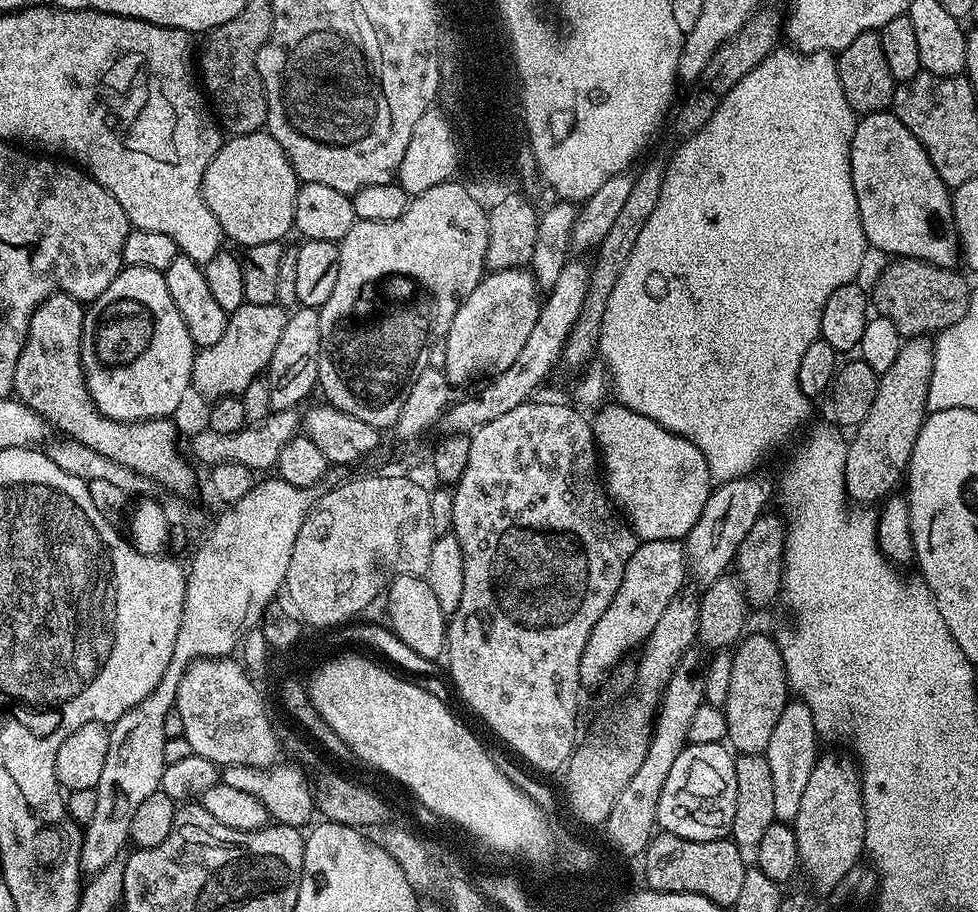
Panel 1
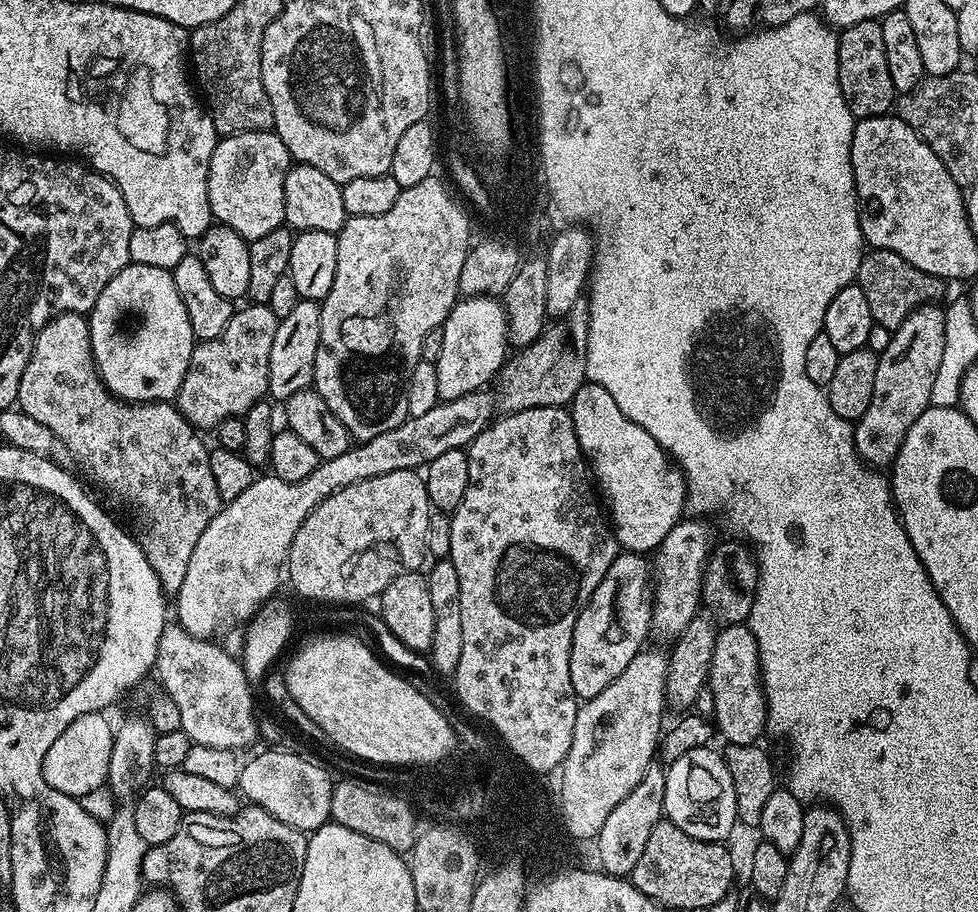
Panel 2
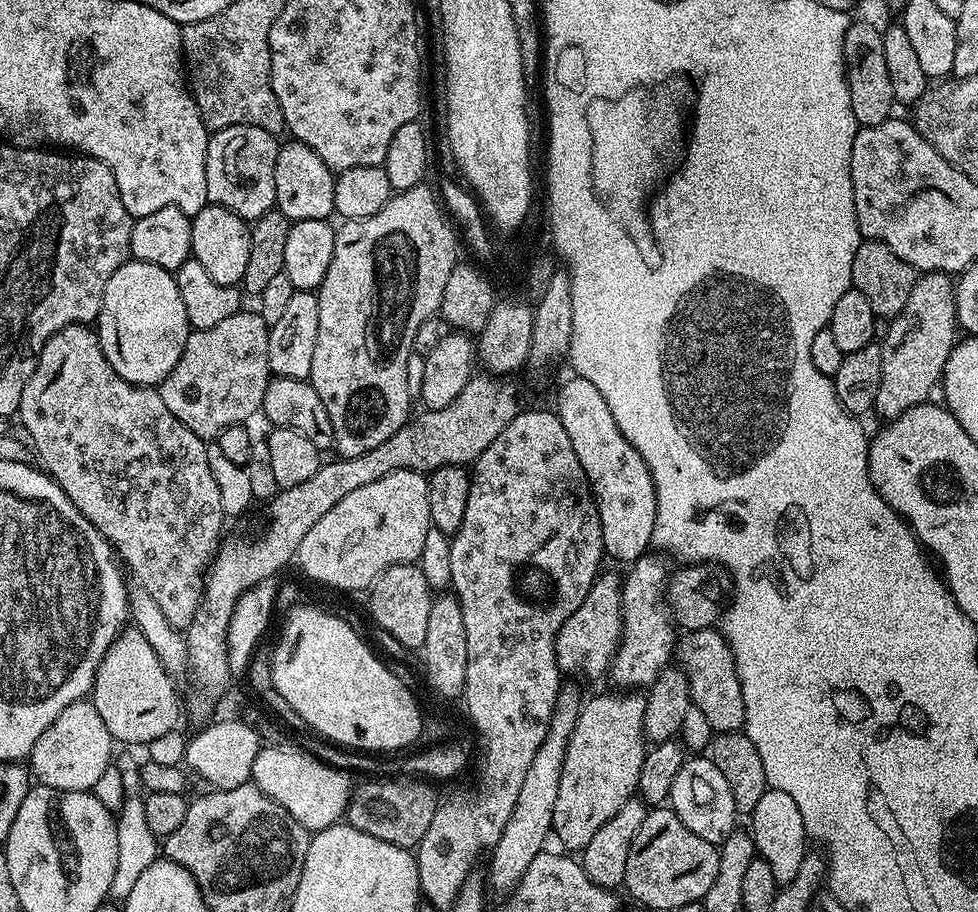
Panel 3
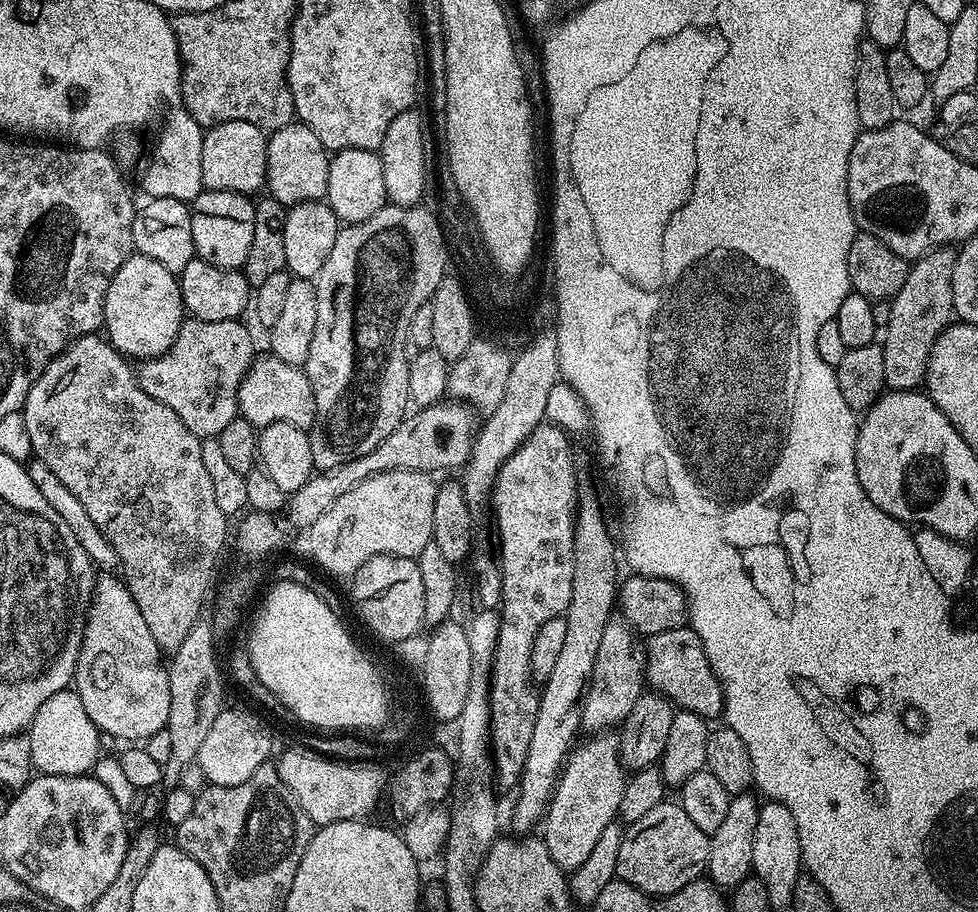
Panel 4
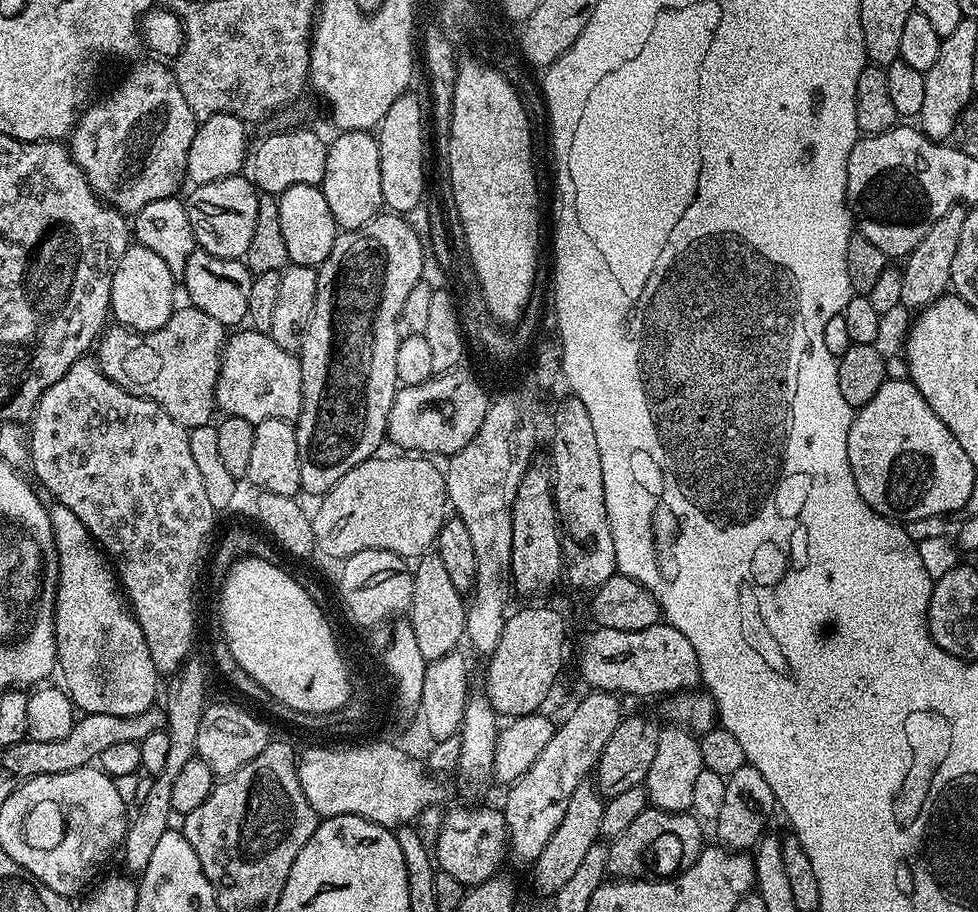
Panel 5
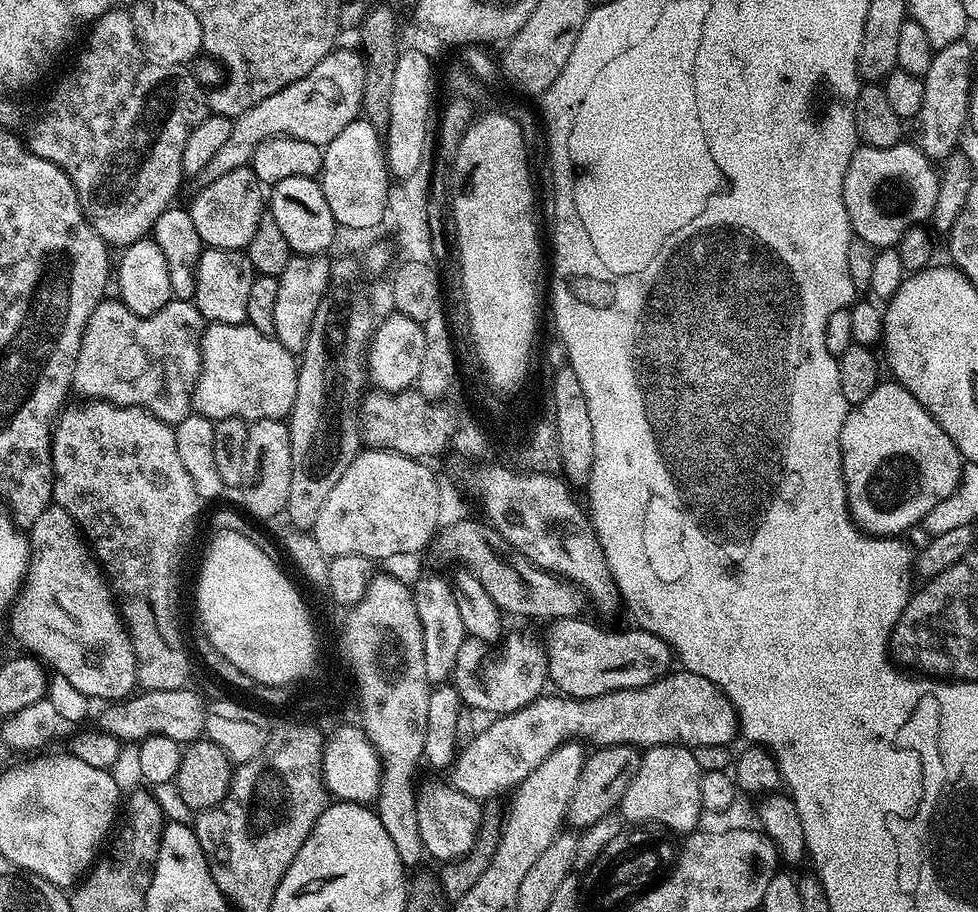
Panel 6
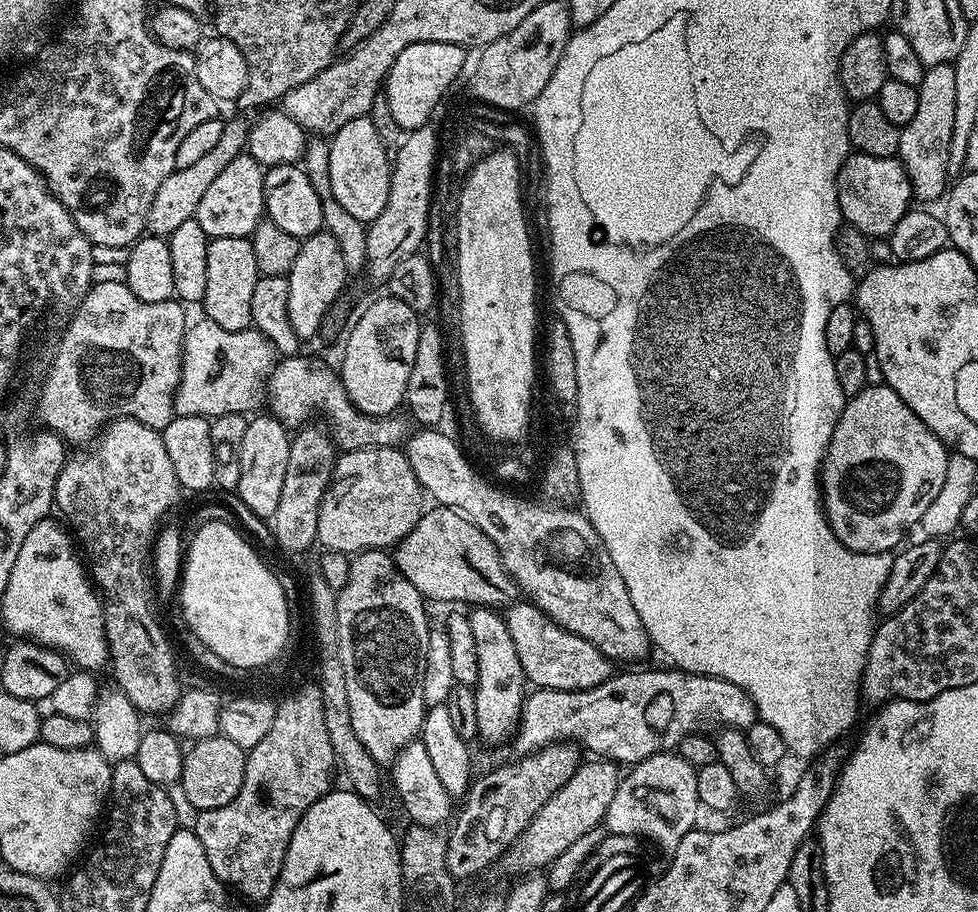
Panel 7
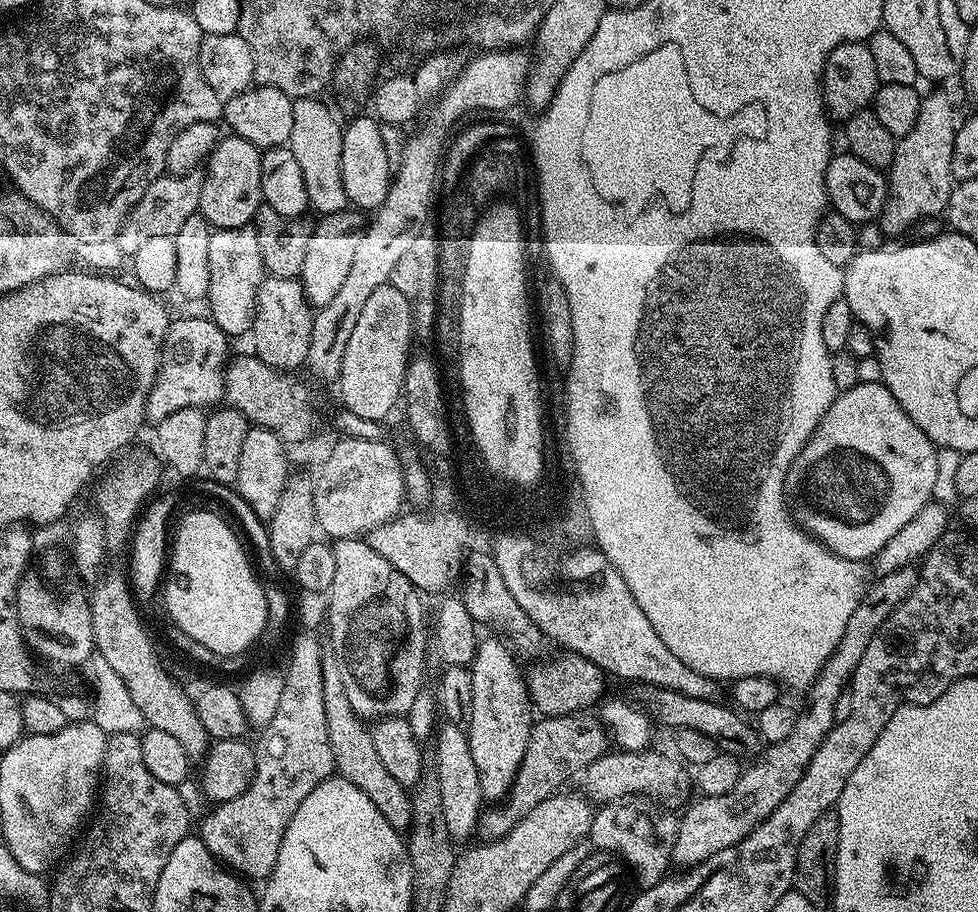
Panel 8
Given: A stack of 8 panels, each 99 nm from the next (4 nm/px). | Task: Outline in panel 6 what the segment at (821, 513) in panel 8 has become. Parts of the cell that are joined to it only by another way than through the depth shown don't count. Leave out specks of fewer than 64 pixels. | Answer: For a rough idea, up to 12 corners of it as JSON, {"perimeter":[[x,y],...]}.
{"perimeter":[[880,383],[840,431],[848,515],[899,537],[962,457],[910,390]]}

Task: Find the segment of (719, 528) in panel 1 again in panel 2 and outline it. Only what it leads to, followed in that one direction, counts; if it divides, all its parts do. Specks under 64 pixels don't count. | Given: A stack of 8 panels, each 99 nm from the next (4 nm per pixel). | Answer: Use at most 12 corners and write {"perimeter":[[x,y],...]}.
{"perimeter":[[681,519],[654,553],[652,626],[701,611],[712,536]]}

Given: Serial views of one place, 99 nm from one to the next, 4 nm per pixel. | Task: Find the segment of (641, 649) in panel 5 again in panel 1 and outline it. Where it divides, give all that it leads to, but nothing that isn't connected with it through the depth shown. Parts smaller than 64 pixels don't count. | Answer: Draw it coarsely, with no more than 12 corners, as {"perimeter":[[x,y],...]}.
{"perimeter":[[748,634],[731,655],[727,743],[767,753],[790,703],[780,645]]}

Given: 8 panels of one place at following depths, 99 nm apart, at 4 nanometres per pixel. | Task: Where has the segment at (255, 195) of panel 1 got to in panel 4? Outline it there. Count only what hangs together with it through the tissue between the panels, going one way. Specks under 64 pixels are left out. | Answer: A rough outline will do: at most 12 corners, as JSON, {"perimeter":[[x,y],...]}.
{"perimeter":[[222,122],[202,142],[209,192],[266,184],[268,136]]}

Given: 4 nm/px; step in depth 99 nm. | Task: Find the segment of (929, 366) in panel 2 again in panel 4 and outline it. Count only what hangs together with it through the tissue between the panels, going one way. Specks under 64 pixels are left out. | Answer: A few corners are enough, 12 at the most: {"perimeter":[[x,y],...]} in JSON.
{"perimeter":[[957,249],[909,267],[882,332],[885,385],[925,383],[953,319]]}

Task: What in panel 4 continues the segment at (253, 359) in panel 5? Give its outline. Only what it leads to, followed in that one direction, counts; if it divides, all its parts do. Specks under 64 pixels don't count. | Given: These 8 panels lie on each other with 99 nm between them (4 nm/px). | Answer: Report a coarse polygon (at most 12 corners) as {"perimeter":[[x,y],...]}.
{"perimeter":[[253,360],[238,412],[257,430],[311,429],[314,390],[303,367]]}

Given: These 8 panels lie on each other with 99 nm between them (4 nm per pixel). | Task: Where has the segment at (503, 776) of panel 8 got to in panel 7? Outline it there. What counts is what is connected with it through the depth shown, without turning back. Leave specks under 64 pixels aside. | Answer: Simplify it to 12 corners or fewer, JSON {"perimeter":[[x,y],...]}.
{"perimeter":[[499,611],[467,613],[478,650],[478,736],[509,739],[526,699]]}

